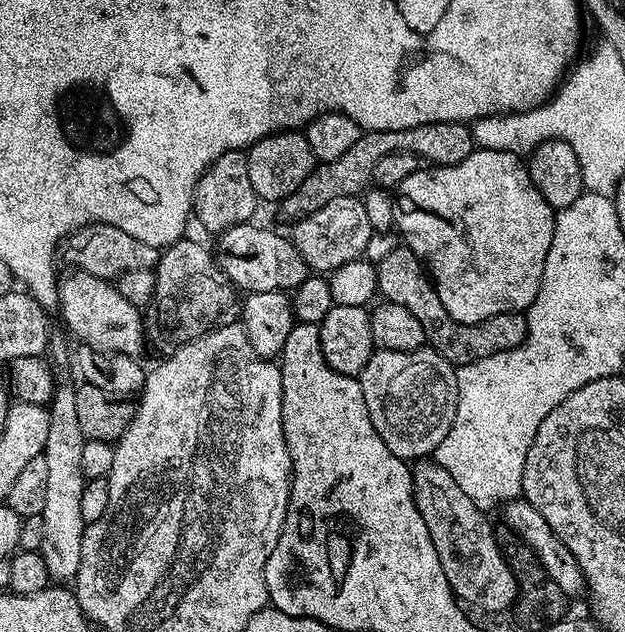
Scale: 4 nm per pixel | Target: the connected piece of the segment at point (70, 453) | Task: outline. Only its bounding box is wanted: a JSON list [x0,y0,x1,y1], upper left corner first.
[39,380,87,584]

